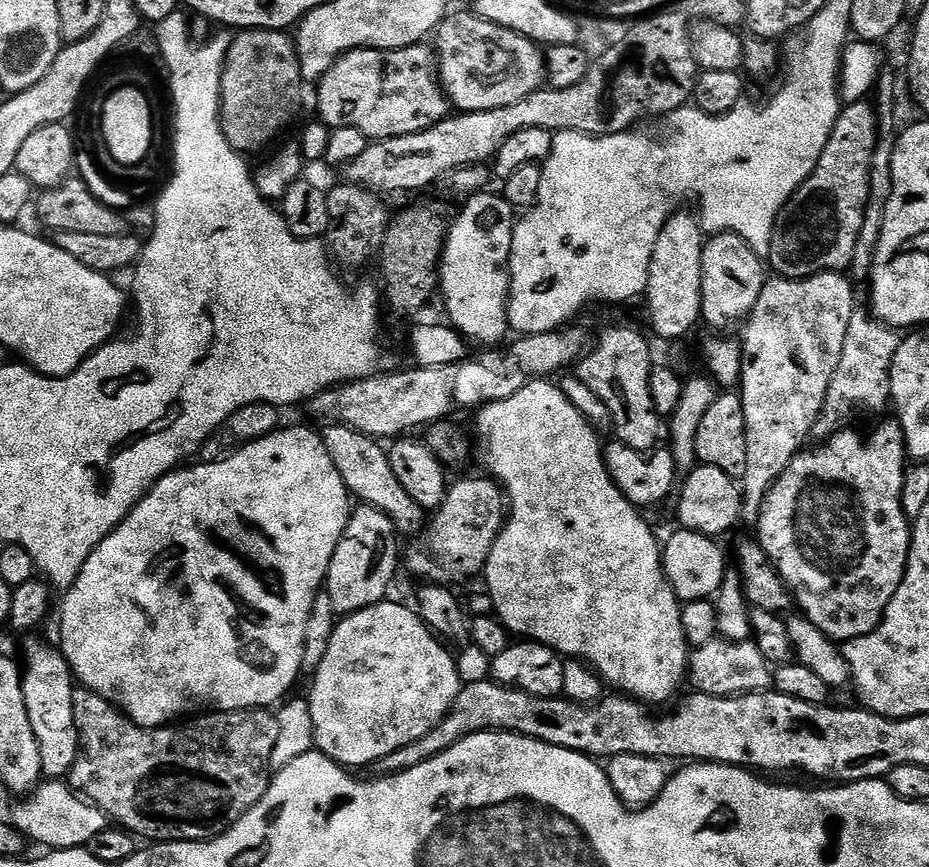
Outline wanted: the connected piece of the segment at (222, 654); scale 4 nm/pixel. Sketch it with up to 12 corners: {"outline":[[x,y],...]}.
{"outline":[[323,435],[169,472],[63,593],[140,728],[290,691],[348,525]]}

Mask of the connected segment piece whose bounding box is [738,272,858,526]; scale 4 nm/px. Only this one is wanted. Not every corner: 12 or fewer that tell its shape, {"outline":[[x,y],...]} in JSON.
{"outline":[[768,278],[742,335],[742,520],[809,443],[858,310]]}

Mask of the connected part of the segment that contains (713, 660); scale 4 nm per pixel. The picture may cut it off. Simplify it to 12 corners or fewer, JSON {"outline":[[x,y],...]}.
{"outline":[[719,638],[691,649],[687,679],[711,696],[773,683],[755,640]]}

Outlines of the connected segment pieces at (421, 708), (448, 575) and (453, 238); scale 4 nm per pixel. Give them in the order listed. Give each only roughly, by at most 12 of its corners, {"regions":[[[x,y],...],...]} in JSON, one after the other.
{"regions":[[[404,604],[343,617],[306,696],[315,747],[375,765],[430,734],[457,661]],[[481,474],[449,487],[406,568],[432,582],[476,576],[506,523]],[[467,197],[444,239],[451,327],[508,332],[517,213]]]}

